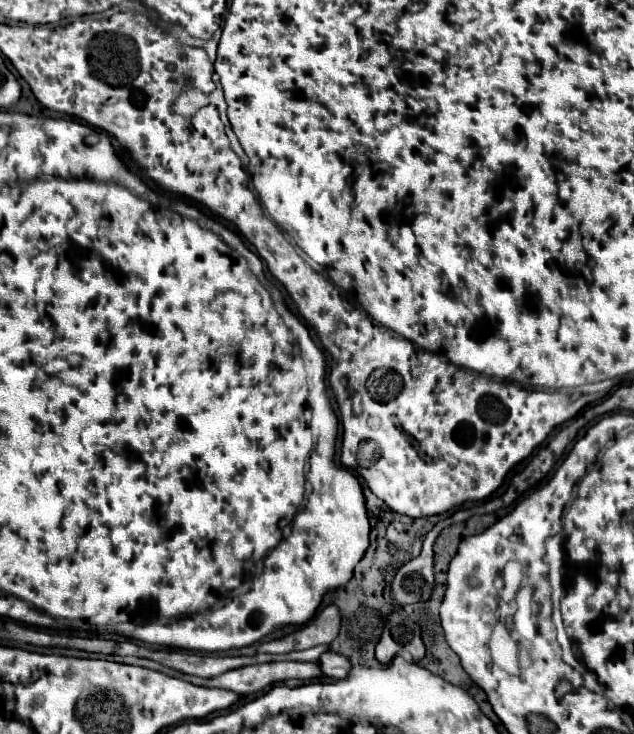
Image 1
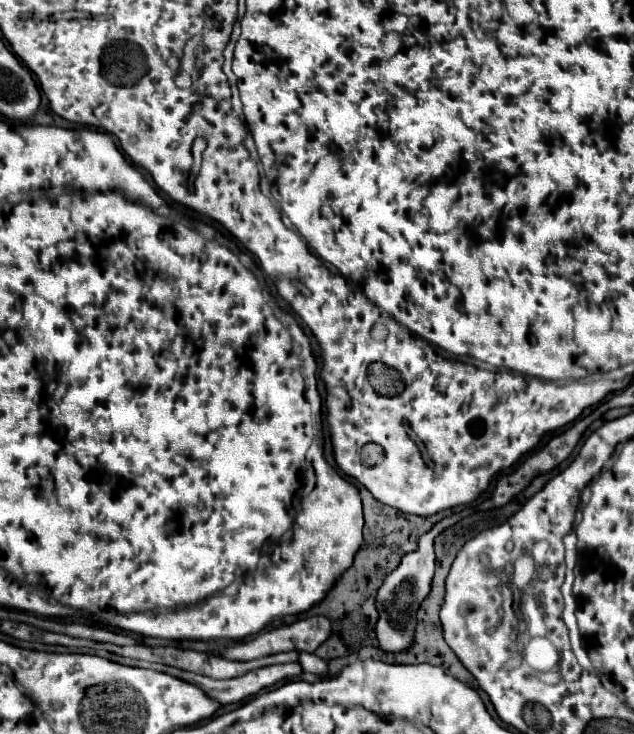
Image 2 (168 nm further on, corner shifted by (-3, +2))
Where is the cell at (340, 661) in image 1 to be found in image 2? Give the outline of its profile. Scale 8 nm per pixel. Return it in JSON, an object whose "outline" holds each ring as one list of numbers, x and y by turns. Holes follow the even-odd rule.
{"outline":[[299,653,299,665,303,665,305,673,317,673,317,675,327,673,327,663,313,653]]}

